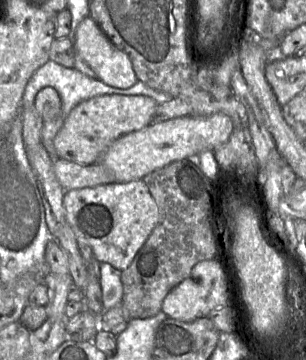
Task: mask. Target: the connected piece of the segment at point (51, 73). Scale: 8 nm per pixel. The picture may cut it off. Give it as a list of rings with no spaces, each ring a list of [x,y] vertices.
[[[48,60],[44,65],[38,68],[32,77],[27,82],[25,87],[23,97],[22,97],[22,110],[34,106],[34,100],[37,93],[44,87],[53,87],[57,90],[61,97],[62,101],[62,111],[61,115],[55,120],[46,121],[42,127],[41,139],[42,144],[45,147],[49,155],[52,155],[51,149],[51,137],[54,133],[58,132],[63,126],[66,118],[69,116],[70,112],[81,102],[91,99],[95,96],[104,95],[104,94],[120,94],[120,95],[145,95],[153,98],[158,105],[163,104],[164,102],[170,101],[173,96],[162,91],[157,91],[142,81],[138,80],[132,87],[121,89],[115,88],[110,85],[107,85],[98,78],[89,77],[76,68],[64,67],[52,60]]]

